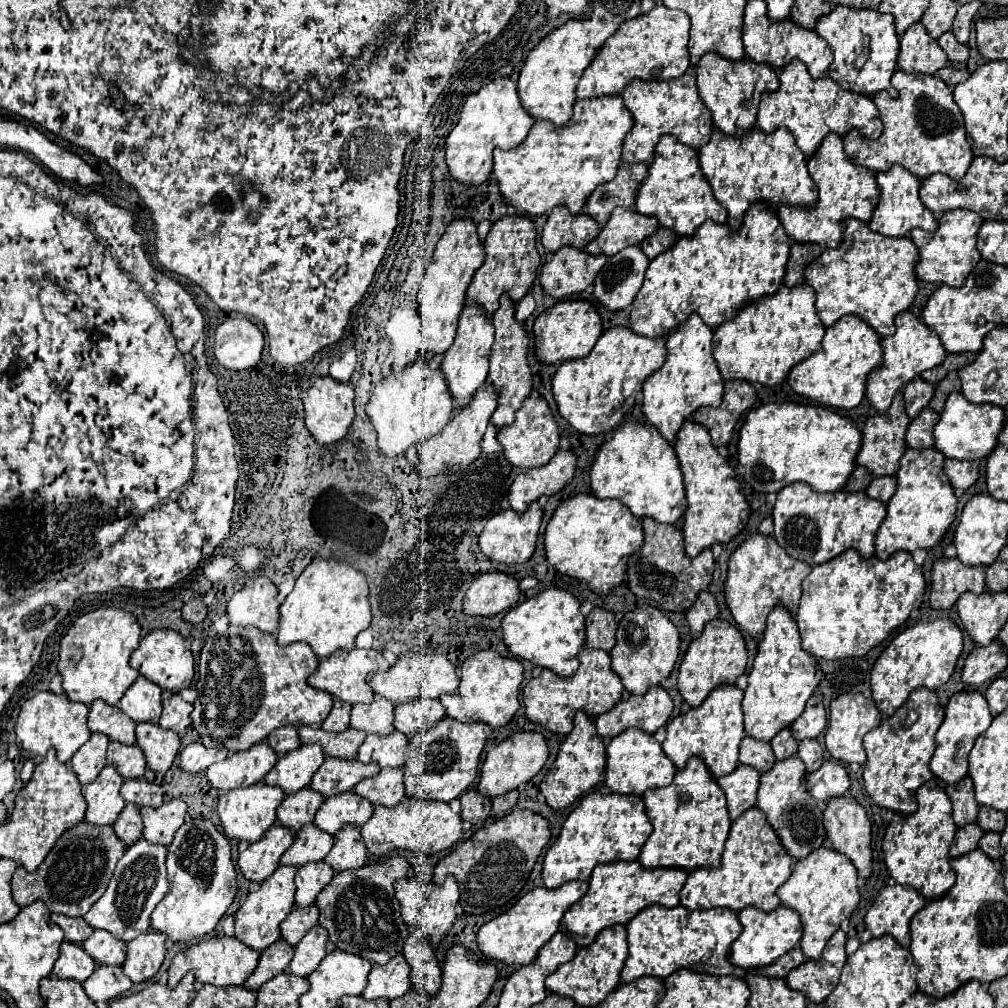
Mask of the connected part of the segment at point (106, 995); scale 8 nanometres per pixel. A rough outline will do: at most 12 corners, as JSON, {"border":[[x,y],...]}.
{"border":[[96,966],[82,984],[92,1002],[110,1002],[132,988],[118,966]]}

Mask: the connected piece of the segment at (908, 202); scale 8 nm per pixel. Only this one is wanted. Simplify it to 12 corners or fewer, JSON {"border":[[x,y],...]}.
{"border":[[892,166],[876,176],[880,204],[870,228],[908,236],[938,222],[922,204],[920,180]]}

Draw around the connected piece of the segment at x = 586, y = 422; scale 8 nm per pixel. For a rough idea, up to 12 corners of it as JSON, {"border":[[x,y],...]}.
{"border":[[602,332],[552,378],[580,434],[614,430],[662,368],[662,338]]}

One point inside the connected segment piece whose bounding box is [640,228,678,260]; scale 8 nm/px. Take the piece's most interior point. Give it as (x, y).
(663, 239)

